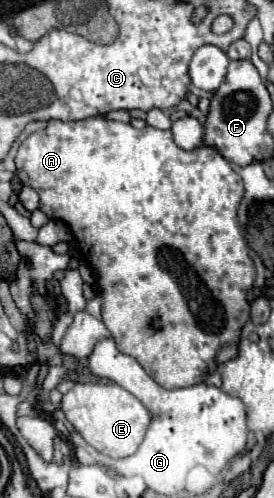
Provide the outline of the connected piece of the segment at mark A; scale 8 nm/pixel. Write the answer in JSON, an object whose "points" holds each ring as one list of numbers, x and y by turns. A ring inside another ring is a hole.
{"points":[[84,118,76,122,50,120,44,130,36,130,20,144,18,154,16,154,16,174,22,180,22,184,32,186,40,194,40,210,48,214,48,218,62,220,64,224,68,224,74,238,86,252,86,260,98,278,100,296,102,296,102,320,106,328,110,330,118,350,122,354,136,358,140,366,144,366,146,374,152,376,160,386,184,388,184,386,200,384,208,372,218,368,218,362,224,364,226,360,238,354,240,330,250,318,246,292,254,282,256,268,254,268,254,262,250,260,248,246,236,222,236,208,244,194,242,178,232,170,228,160,224,160,216,148,202,146,196,150,182,150,174,144,170,130,158,130,152,126,136,130,130,124,104,120,104,118]]}

